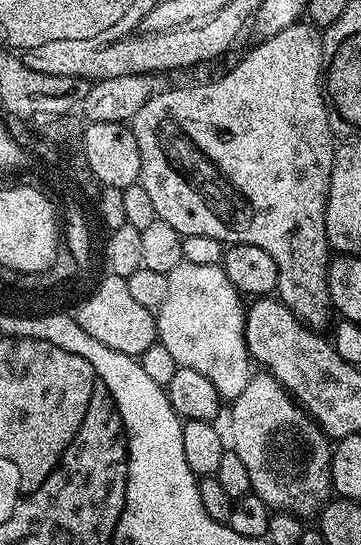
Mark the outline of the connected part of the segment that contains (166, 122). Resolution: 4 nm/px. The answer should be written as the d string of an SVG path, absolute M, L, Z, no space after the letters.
M299 21L295 25L287 25L283 33L275 33L275 37L267 37L254 42L253 48L230 69L226 75L213 79L210 83L197 83L194 87L175 87L171 91L162 89L135 113L131 120L133 136L139 145L139 157L141 158L140 183L151 201L155 205L157 218L167 221L171 229L175 229L183 237L186 235L202 235L203 237L215 237L223 244L232 245L259 245L259 249L267 249L271 257L275 257L275 265L279 265L279 285L276 294L281 302L295 313L300 323L305 324L313 331L324 332L325 326L335 319L331 293L327 289L327 269L331 258L329 238L325 232L325 206L329 196L329 178L333 168L335 154L334 132L329 125L329 109L325 101L322 87L323 60L321 58L322 32L308 21Z

